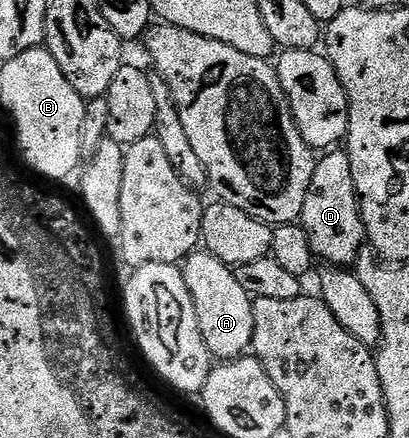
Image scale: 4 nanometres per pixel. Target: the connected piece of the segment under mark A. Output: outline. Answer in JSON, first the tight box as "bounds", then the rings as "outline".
{"bounds":[181,248,253,360],"outline":[[[205,248],[196,249],[194,254],[187,255],[181,263],[181,269],[209,353],[219,360],[246,355],[251,350],[253,336],[253,298],[245,288],[241,288],[234,269],[217,260],[217,256]]]}

